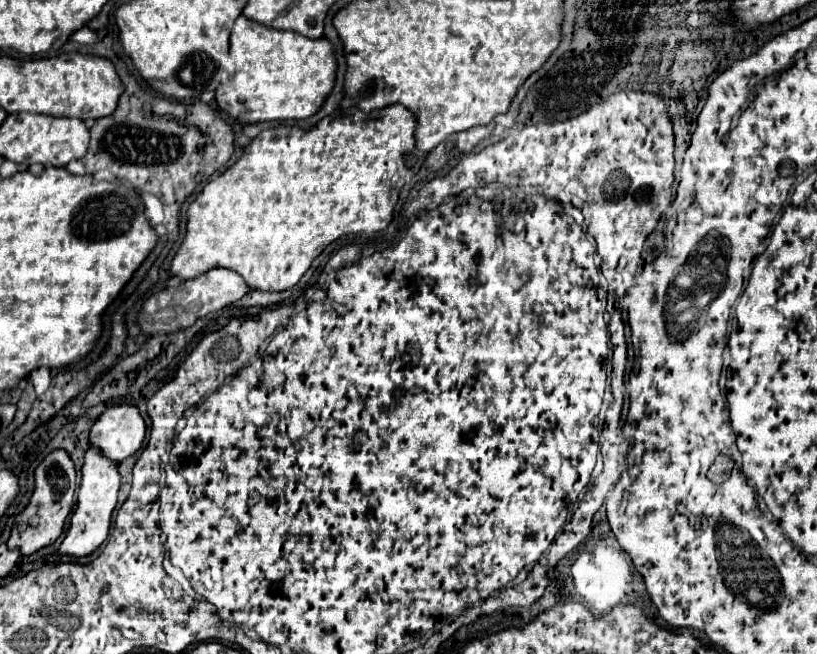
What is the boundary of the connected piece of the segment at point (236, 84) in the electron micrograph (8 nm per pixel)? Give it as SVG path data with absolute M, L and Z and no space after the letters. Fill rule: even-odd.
M243 15L231 29L227 79L215 91L217 109L239 123L275 119L305 119L313 115L333 89L335 55L327 39L309 39L297 33L277 31Z

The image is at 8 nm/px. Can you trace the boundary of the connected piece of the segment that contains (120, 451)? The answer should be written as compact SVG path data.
M113 405L105 413L101 413L91 427L91 445L99 447L109 459L117 463L133 455L143 445L143 439L145 439L145 421L139 413L139 407L135 405Z

